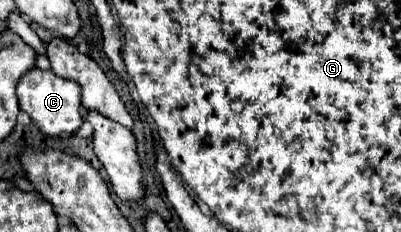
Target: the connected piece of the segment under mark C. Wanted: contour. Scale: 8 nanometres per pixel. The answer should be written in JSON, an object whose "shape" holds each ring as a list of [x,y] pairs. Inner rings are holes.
{"shape":[[[31,68],[29,72],[25,72],[25,76],[17,84],[17,98],[19,108],[27,112],[31,120],[37,124],[37,128],[47,136],[59,136],[61,132],[73,134],[83,124],[83,118],[79,114],[81,108],[79,84],[75,84],[75,80],[61,78],[51,70]]]}

